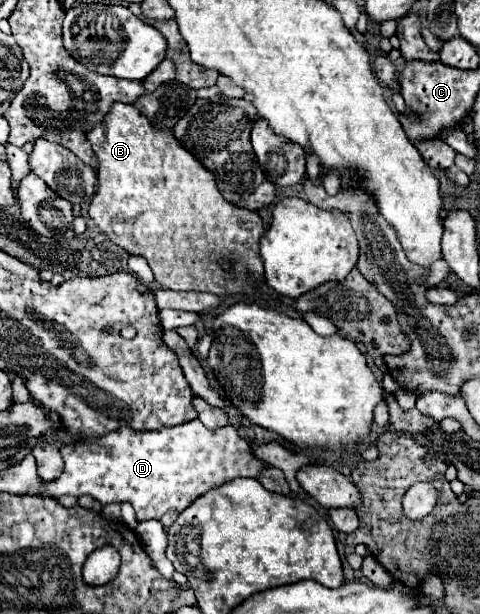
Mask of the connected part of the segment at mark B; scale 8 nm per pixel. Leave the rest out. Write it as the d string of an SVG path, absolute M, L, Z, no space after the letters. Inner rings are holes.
M117 102L117 106L109 110L109 116L97 124L87 138L99 158L99 188L91 198L89 216L111 242L129 254L141 254L147 258L157 286L169 290L215 292L219 296L257 292L265 282L259 256L259 238L263 234L261 216L247 208L229 204L221 196L213 172L179 146L171 132L155 130L131 104ZM221 262L229 262L229 270L225 270Z

